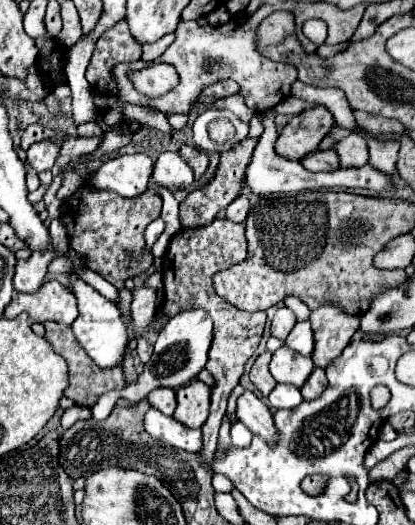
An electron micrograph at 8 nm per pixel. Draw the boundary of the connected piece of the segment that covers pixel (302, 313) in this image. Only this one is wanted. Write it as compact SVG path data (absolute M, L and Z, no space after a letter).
M287 297L283 303L285 303L293 313L295 313L297 321L305 321L305 319L309 319L311 311L309 311L309 309L299 301L299 299L295 299L295 297Z

